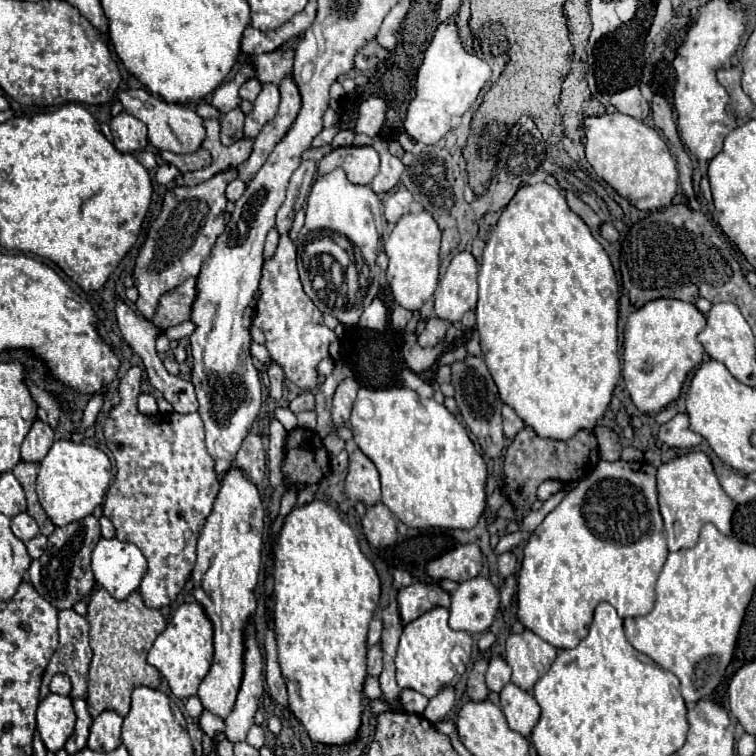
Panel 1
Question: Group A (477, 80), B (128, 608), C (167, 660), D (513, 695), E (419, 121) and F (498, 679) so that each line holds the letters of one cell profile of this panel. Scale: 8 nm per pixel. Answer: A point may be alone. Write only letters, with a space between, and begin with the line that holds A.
A E
B
C
D
F

